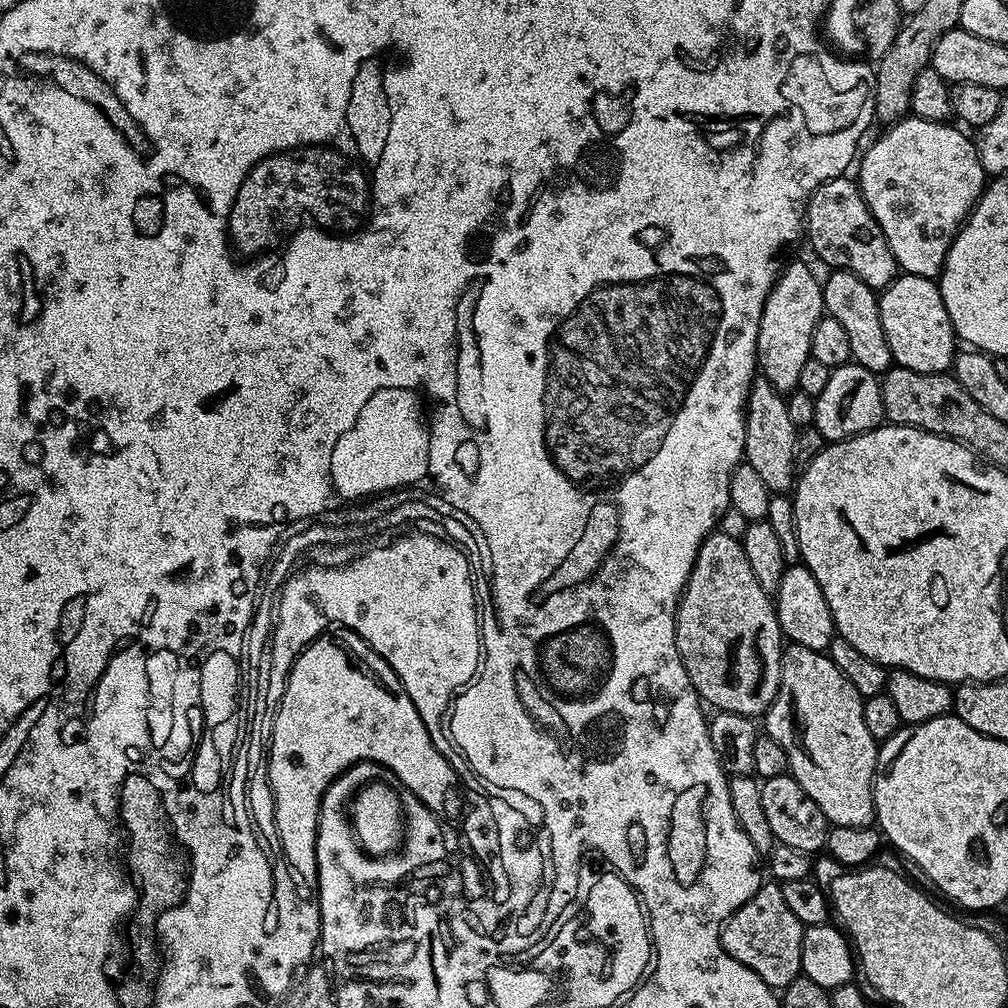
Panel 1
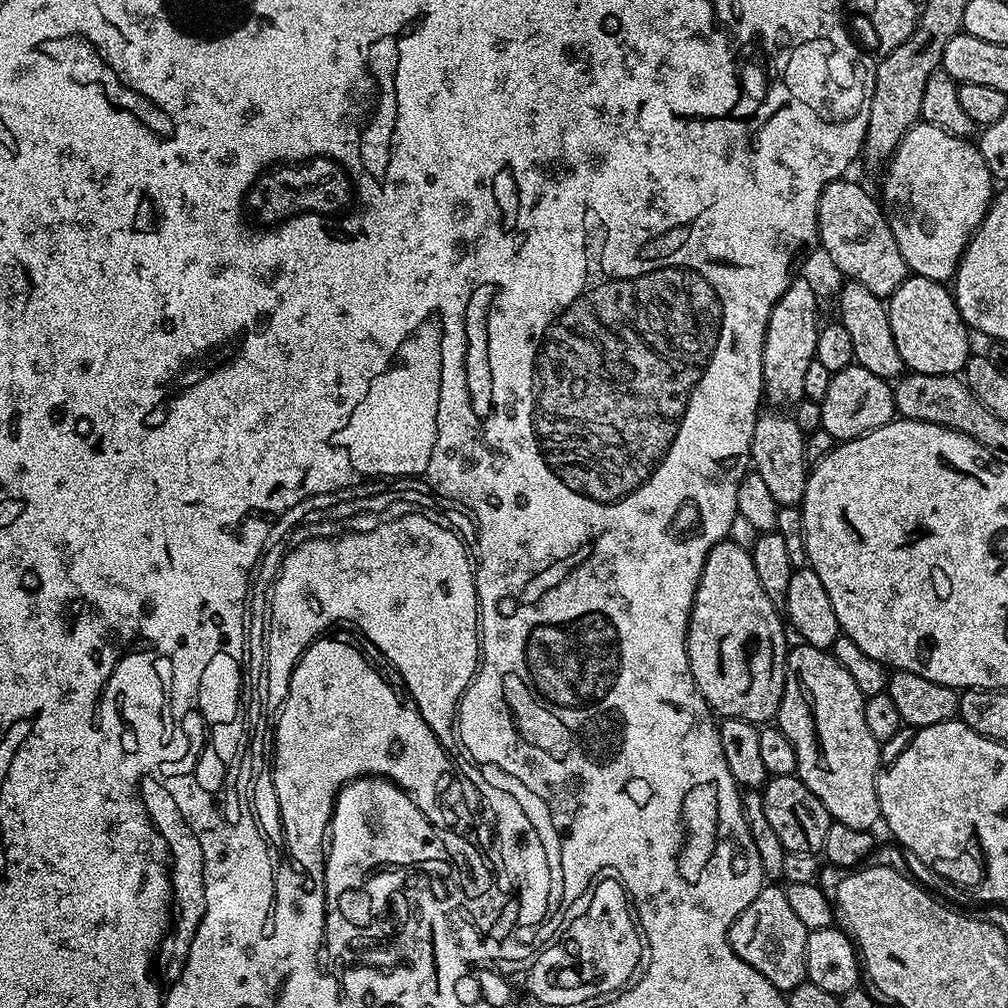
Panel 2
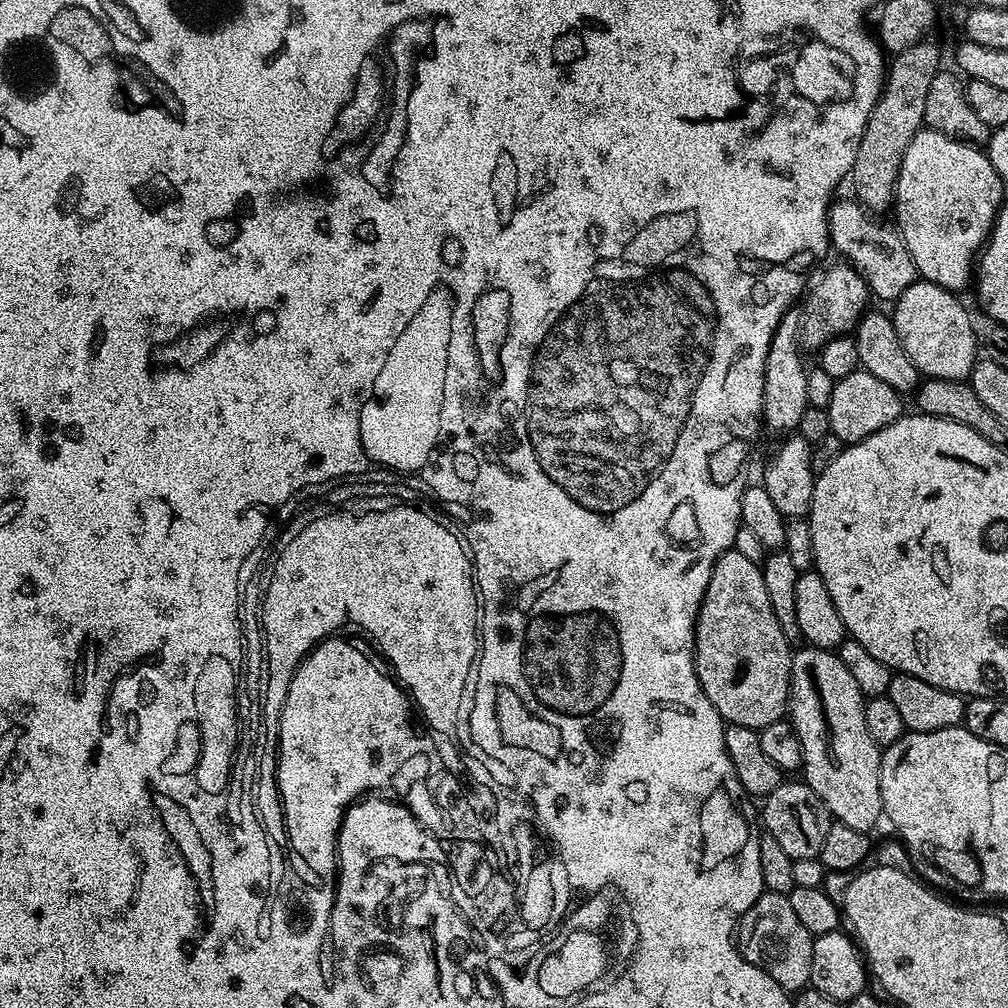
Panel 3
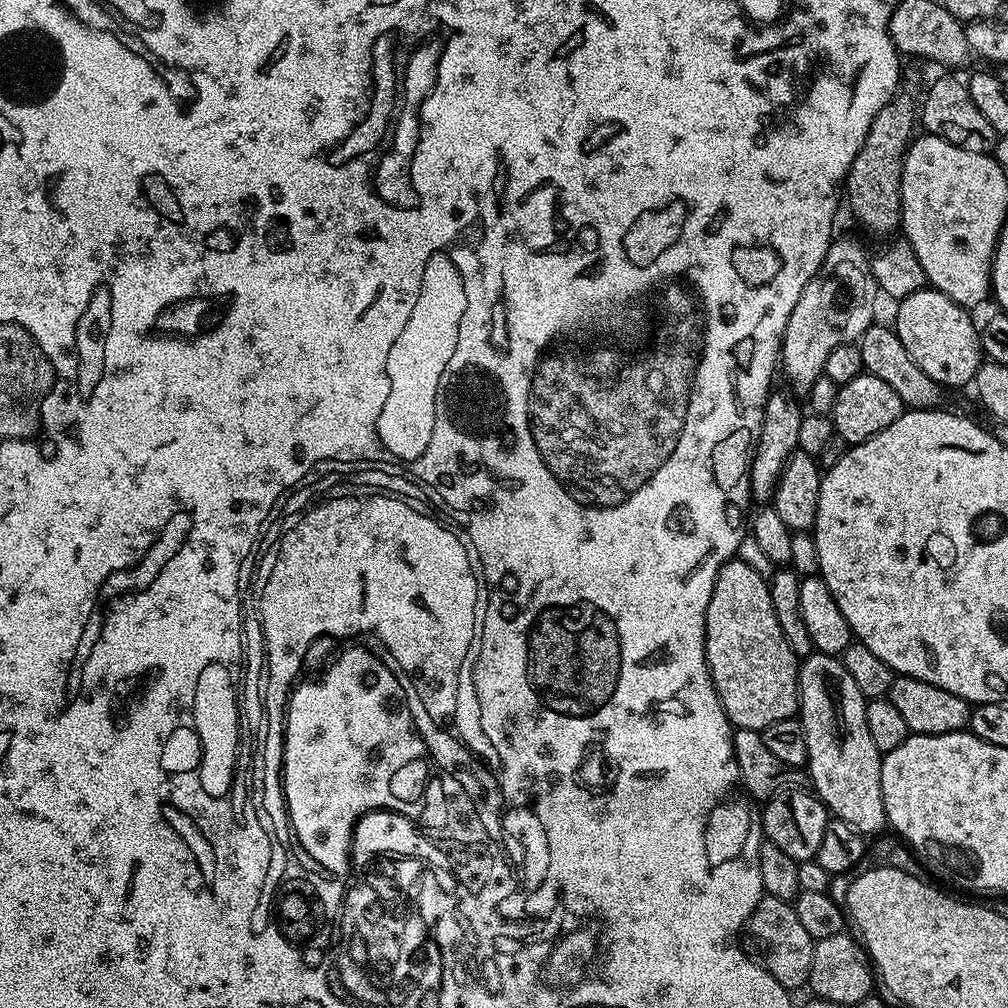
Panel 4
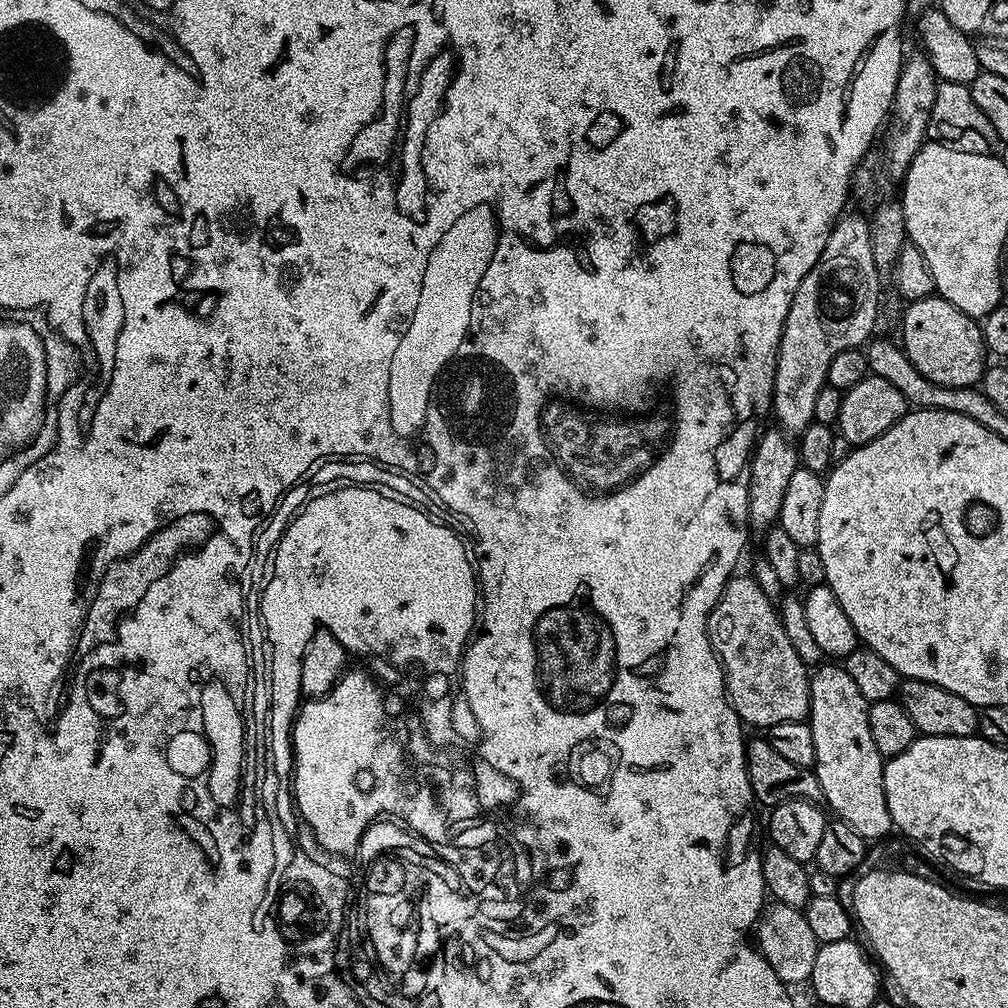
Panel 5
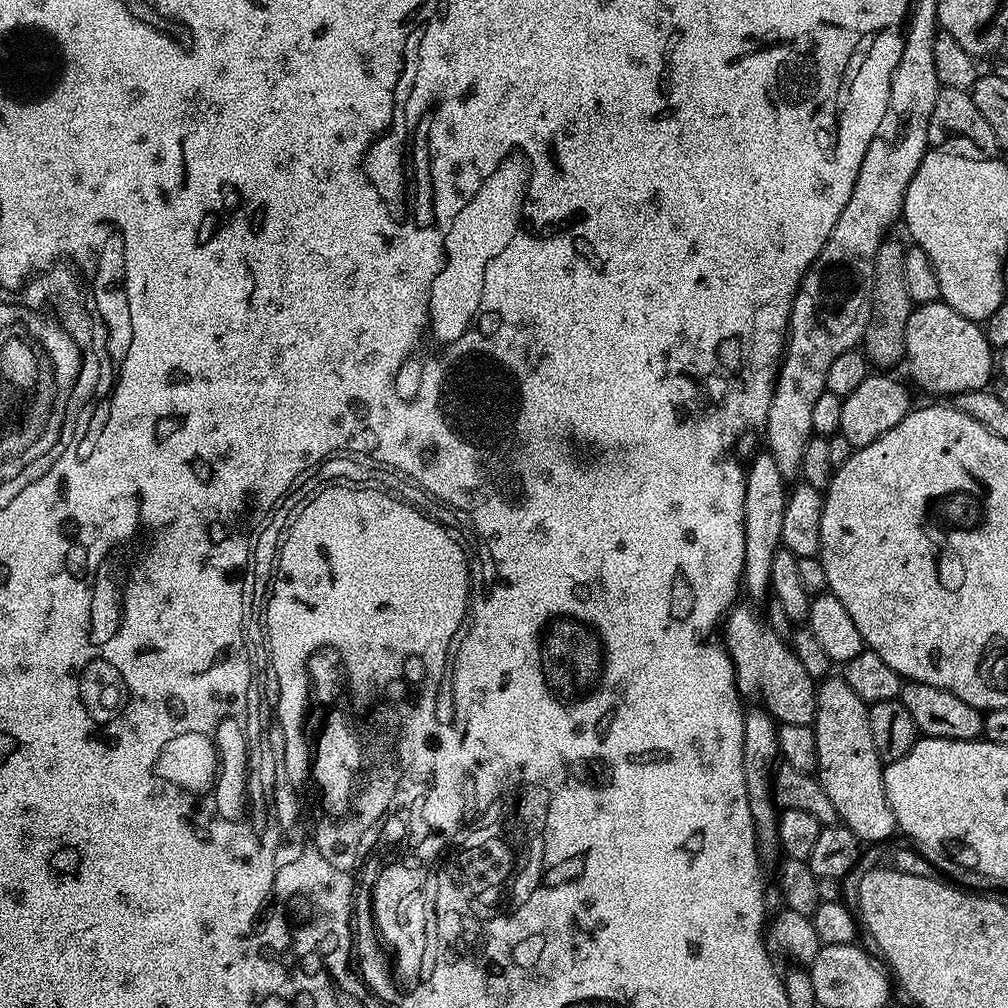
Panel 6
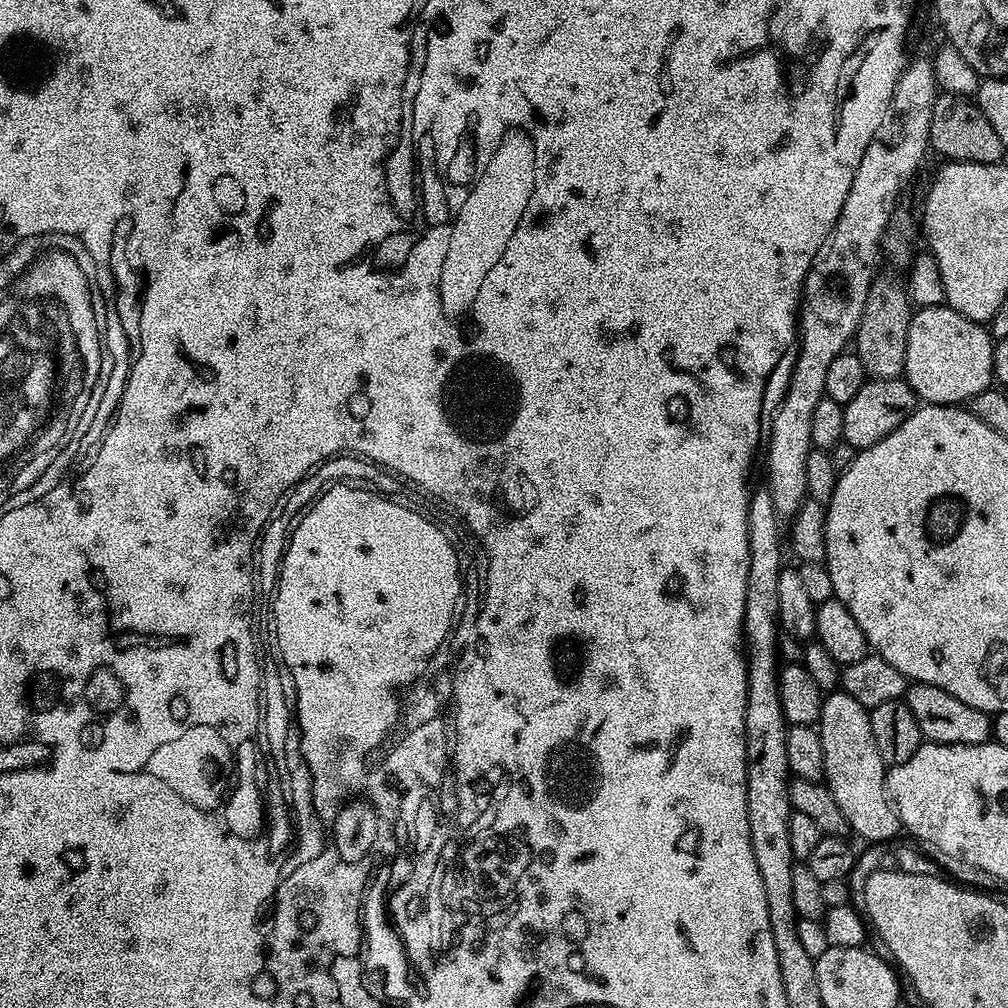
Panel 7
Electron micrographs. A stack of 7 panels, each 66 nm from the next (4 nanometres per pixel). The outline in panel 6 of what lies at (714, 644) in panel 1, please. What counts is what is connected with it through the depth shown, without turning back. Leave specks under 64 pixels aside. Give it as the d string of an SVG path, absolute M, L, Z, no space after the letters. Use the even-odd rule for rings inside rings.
M736 606L727 613L723 647L736 671L736 689L741 697L759 701L764 711L780 724L811 725L816 719L817 681L813 680L802 662L792 653L791 647L763 619L756 617L752 608Z

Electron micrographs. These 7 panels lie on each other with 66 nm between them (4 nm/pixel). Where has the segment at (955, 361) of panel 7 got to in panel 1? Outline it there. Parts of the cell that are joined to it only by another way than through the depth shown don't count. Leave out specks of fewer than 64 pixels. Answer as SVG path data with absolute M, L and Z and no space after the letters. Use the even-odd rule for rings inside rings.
M897 275L896 279L879 293L882 330L886 334L888 353L899 367L915 372L942 372L951 369L958 351L958 337L946 314L946 302L942 302L940 285L935 279L926 276Z

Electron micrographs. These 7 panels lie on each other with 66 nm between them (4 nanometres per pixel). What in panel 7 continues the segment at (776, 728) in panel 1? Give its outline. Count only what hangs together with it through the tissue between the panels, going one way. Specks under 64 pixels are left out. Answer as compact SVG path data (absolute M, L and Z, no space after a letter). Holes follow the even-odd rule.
M843 690L829 692L824 697L822 714L818 731L822 738L822 754L824 755L824 780L830 794L834 794L834 802L846 814L846 822L853 833L857 832L864 840L892 840L896 831L901 831L900 816L896 813L896 805L888 795L886 783L886 765L882 754L878 754L878 746L874 742L874 734L870 730L869 709L862 706L850 694Z

